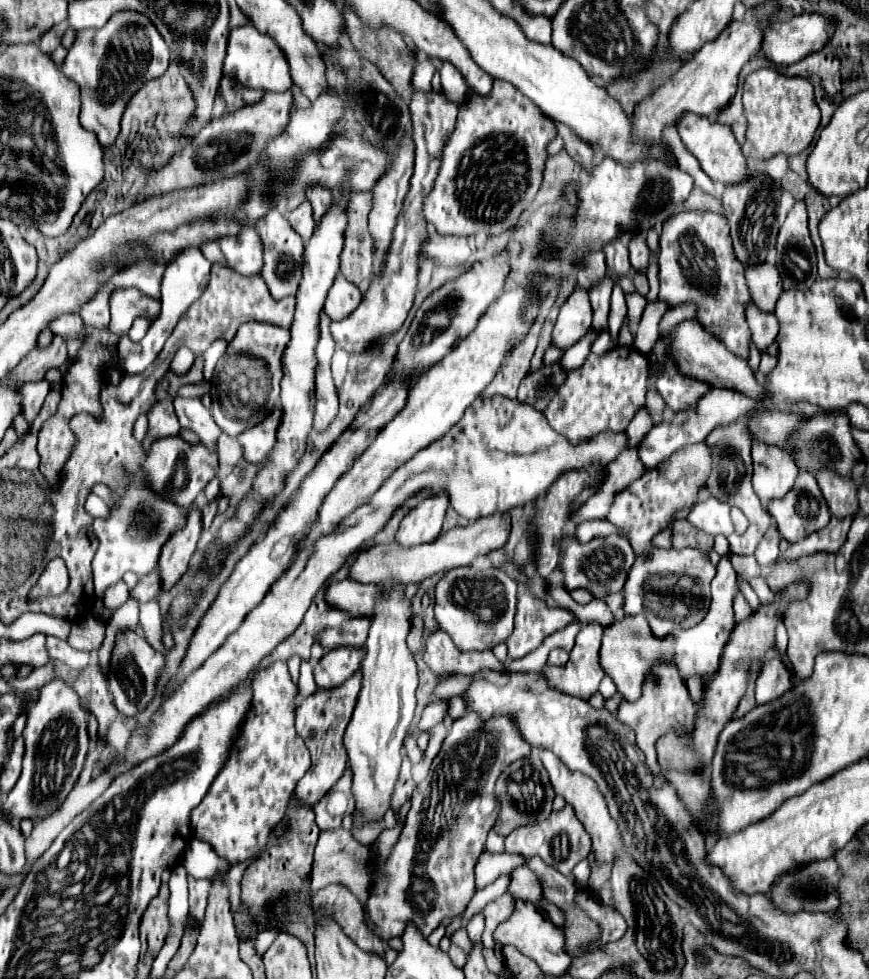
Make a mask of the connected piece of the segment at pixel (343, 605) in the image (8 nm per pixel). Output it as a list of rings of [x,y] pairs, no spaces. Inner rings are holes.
[[[353,579],[331,581],[325,589],[325,601],[331,609],[355,615],[355,617],[369,617],[373,611],[373,599],[377,595],[377,585],[363,585],[353,583]]]

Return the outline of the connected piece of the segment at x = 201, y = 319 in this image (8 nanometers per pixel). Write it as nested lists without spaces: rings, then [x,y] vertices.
[[[213,265],[211,269],[211,281],[209,287],[205,289],[205,293],[189,307],[189,311],[183,315],[181,323],[189,323],[189,329],[185,335],[185,339],[191,341],[189,335],[197,335],[197,337],[209,337],[209,345],[217,339],[223,339],[227,343],[233,341],[239,325],[247,323],[247,321],[265,321],[265,323],[273,323],[279,327],[289,329],[293,323],[293,307],[295,307],[295,299],[281,299],[275,301],[269,295],[269,289],[265,287],[265,281],[255,275],[255,285],[251,283],[253,277],[243,277],[237,275],[233,269],[225,269],[225,267],[217,267]]]

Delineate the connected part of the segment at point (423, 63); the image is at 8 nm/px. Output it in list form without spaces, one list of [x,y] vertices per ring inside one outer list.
[[[419,53],[413,69],[413,91],[431,91],[433,73],[435,73],[433,61],[425,53]]]

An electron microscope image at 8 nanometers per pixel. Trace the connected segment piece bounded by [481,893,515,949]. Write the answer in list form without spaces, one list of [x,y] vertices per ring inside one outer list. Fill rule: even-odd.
[[[505,893],[505,895],[501,895],[499,899],[495,899],[495,901],[491,901],[491,903],[485,905],[485,909],[483,909],[485,933],[483,933],[483,941],[481,941],[483,947],[487,947],[487,949],[493,947],[493,933],[495,933],[497,925],[503,923],[503,921],[511,915],[513,903],[515,903],[515,897],[513,897],[511,893],[509,893],[509,895]]]

